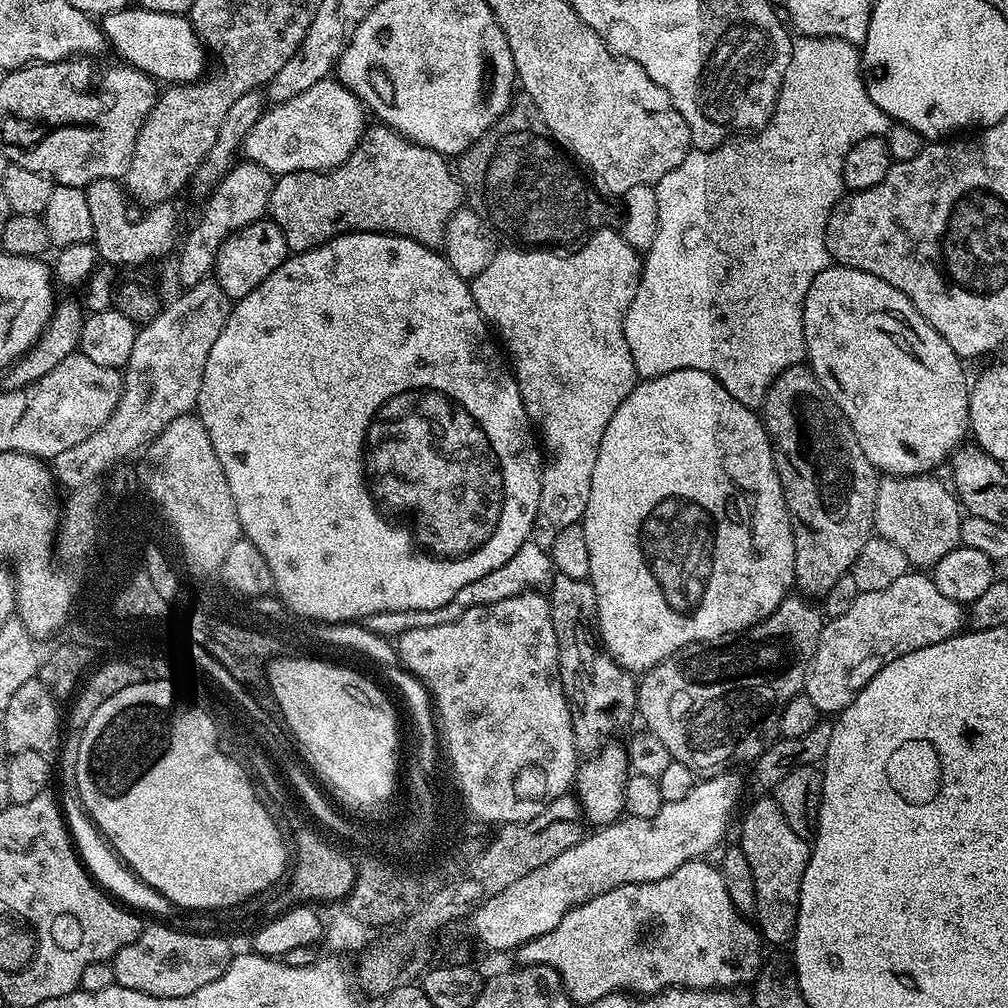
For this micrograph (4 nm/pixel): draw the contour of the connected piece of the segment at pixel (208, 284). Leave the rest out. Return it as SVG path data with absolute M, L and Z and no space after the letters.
M215 279L199 280L194 287L181 293L169 308L168 305L161 307L154 319L137 331L134 350L130 350L128 364L122 369L118 406L112 411L111 418L93 434L95 439L80 446L98 446L100 449L100 444L150 443L170 421L195 409L202 386L202 374L206 370L206 358L210 358L210 346L218 342L218 334L222 334L228 313L220 308L220 296L224 291L217 286Z

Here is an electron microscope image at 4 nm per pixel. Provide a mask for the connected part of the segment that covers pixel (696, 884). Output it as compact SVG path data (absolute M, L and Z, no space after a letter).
M704 858L691 860L682 866L678 866L678 870L674 870L666 878L658 878L654 882L642 882L641 884L623 884L617 888L606 890L594 898L590 898L585 904L576 905L575 908L571 908L562 918L562 922L558 922L558 926L554 930L550 930L533 940L527 940L525 944L519 946L519 963L521 965L545 964L553 968L560 976L563 991L565 993L568 991L569 998L574 1003L580 1004L580 1006L587 1006L590 1002L606 998L611 992L655 994L664 991L666 988L732 990L740 986L736 984L746 983L745 985L747 985L749 982L755 981L766 960L766 956L760 953L762 937L759 931L749 921L749 925L744 921L747 919L736 909L734 902L730 902L730 894L726 894L726 882L722 882L722 874L720 873L719 867L715 863L707 864L708 862Z

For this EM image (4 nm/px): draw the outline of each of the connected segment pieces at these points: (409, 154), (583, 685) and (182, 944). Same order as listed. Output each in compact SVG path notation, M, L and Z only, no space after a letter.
M387 124L373 125L373 128L372 125L365 127L350 158L336 168L326 172L288 172L273 183L267 215L282 230L282 238L286 238L293 253L309 252L346 232L387 232L390 236L405 236L433 250L443 249L446 226L466 200L449 161L439 152L406 139Z
M553 575L547 598L554 634L558 638L560 681L572 715L576 751L595 754L637 711L637 681L633 673L616 663L601 645L596 627L596 595L588 580Z
M148 926L130 946L122 946L110 963L116 984L121 988L162 998L182 998L194 994L194 990L202 990L202 986L210 986L214 978L222 978L233 955L234 949L220 936L199 936L176 928Z

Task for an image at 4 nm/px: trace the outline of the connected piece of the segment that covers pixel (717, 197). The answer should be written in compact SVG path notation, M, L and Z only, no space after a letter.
M801 35L793 39L790 66L786 66L786 74L782 78L782 86L776 99L776 109L772 111L772 117L766 127L743 138L729 138L716 148L689 151L688 157L678 166L674 166L674 170L670 170L670 174L666 174L654 186L658 202L658 230L654 234L650 251L643 257L640 285L634 294L634 302L630 302L626 310L624 319L626 346L630 346L637 377L651 378L683 368L702 370L710 373L722 386L726 386L726 390L730 390L730 394L734 394L738 402L742 402L750 409L759 409L774 378L778 378L782 370L805 359L806 342L802 314L806 302L806 290L810 290L810 282L814 282L814 278L830 260L826 246L828 216L832 212L832 207L846 192L842 178L842 162L851 148L862 142L862 138L887 137L889 127L888 115L868 93L866 73L862 67L862 52L857 45L829 36Z

